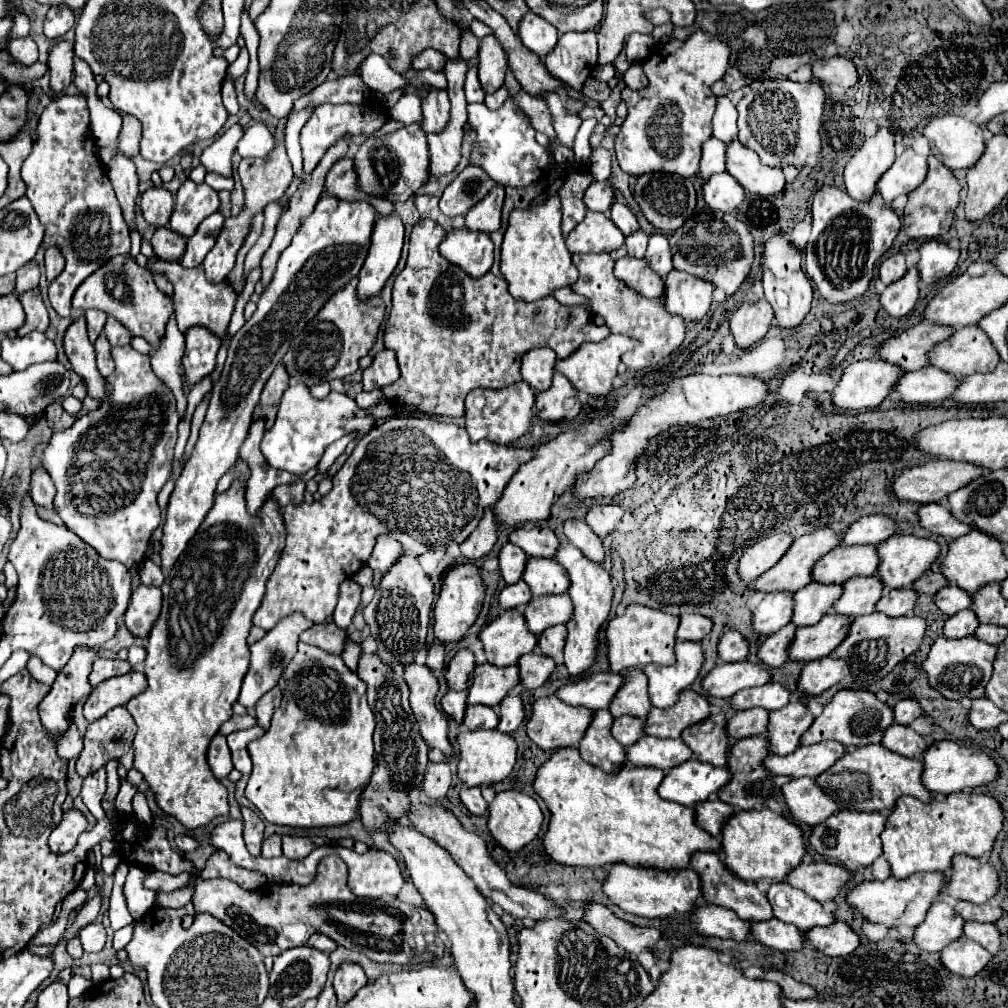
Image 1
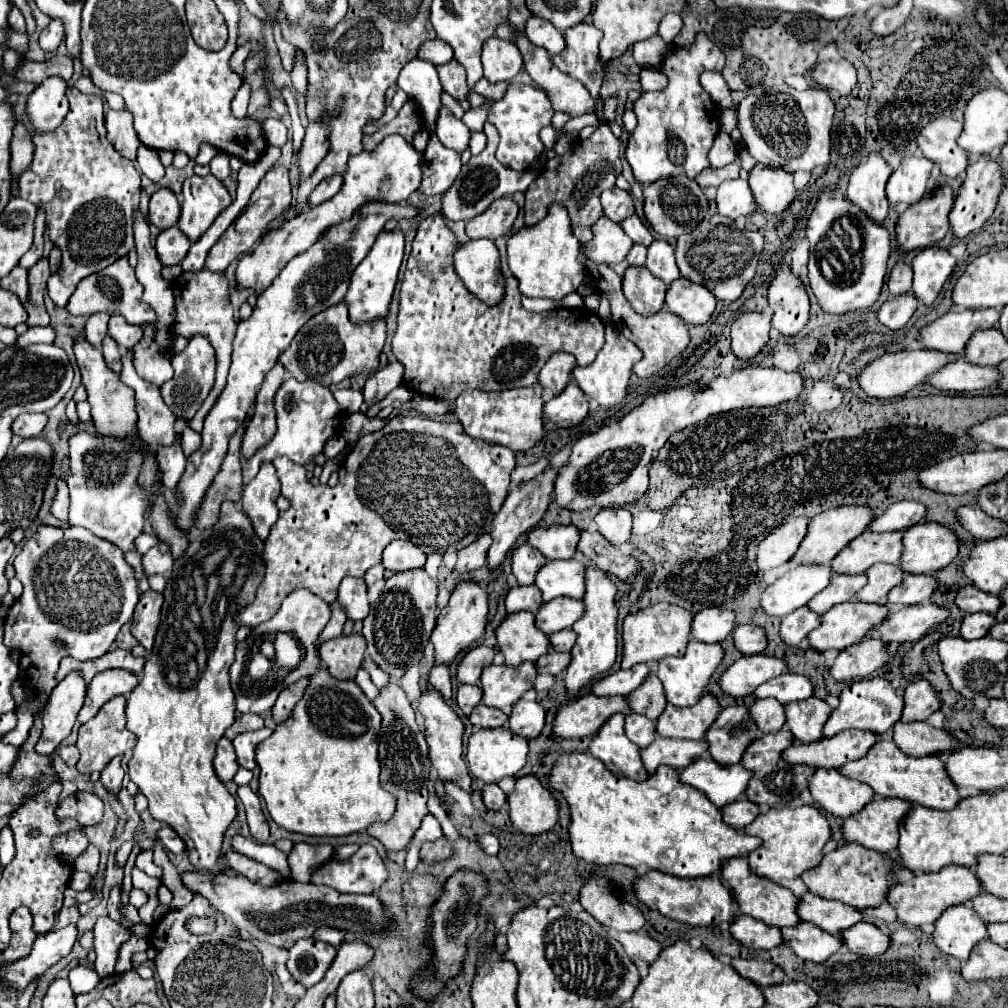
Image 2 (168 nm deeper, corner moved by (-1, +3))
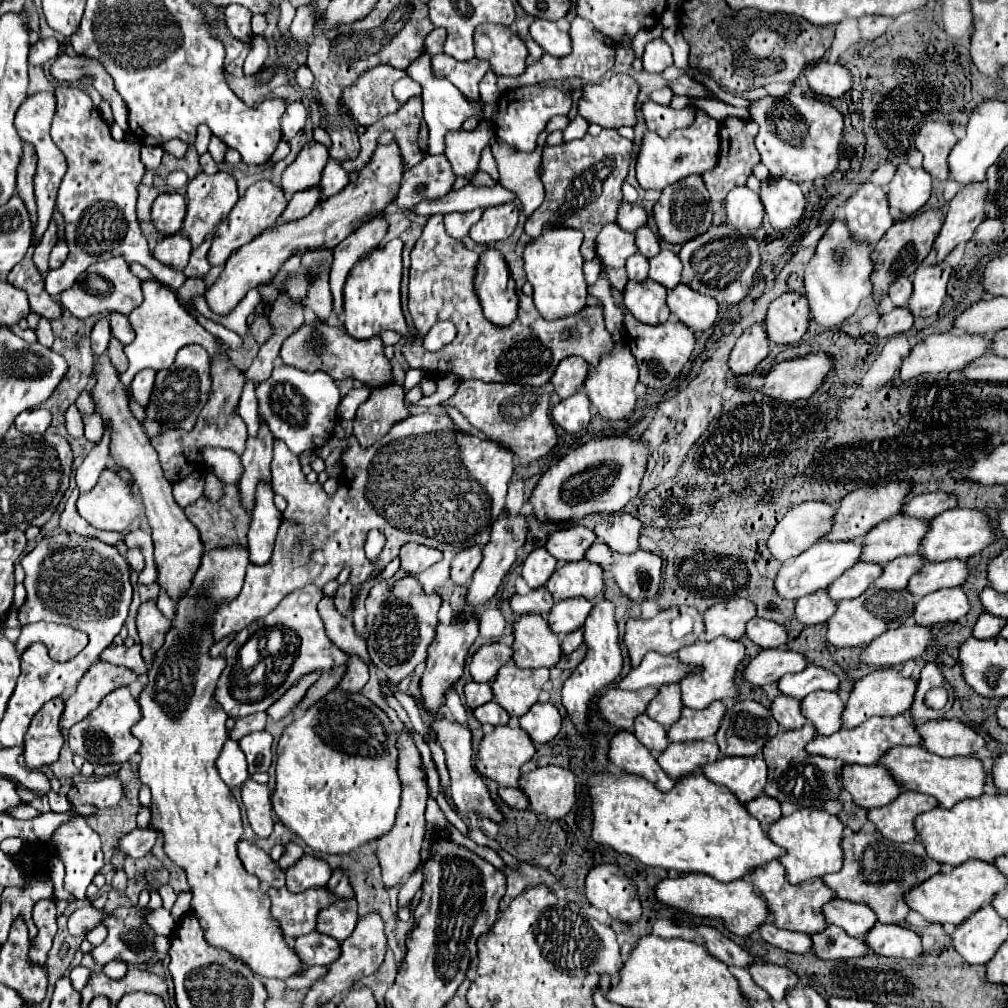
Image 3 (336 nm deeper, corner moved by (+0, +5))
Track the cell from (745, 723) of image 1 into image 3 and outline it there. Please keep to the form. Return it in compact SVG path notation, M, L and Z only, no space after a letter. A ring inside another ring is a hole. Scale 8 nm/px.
M776 697L770 705L770 711L782 729L800 729L806 723L806 717L800 711L800 701L794 697Z

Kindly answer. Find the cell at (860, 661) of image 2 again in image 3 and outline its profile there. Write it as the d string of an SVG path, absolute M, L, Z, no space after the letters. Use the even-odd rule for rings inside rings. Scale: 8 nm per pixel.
M902 625L898 629L890 629L874 643L862 649L860 659L874 667L892 667L906 663L914 657L920 657L932 643L932 629L922 625Z

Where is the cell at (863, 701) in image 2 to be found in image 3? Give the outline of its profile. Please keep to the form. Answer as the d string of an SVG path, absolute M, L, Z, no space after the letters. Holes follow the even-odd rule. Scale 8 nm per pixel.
M876 669L856 681L856 685L850 693L850 699L846 703L846 711L842 713L844 727L858 727L874 715L906 713L912 707L914 693L916 693L916 679L904 677L904 675L900 675L900 671L894 671L894 669Z

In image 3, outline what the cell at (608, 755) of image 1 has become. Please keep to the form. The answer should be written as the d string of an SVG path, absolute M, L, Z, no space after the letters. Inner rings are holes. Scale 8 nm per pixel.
M628 731L616 733L610 741L610 761L630 775L648 779L660 791L670 791L676 783L662 771L662 767L658 767L656 757Z

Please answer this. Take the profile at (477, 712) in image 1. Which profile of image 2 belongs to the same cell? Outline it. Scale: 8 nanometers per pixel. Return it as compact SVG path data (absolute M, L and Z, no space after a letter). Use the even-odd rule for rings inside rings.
M479 703L473 709L473 713L469 715L469 721L475 727L503 727L507 723L507 715L499 709L493 709L493 707L487 707L487 705Z

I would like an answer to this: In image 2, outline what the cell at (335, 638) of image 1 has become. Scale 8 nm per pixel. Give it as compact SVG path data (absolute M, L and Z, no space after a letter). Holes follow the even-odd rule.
M357 633L339 635L335 639L321 643L319 653L333 677L353 679L365 657L365 637Z

